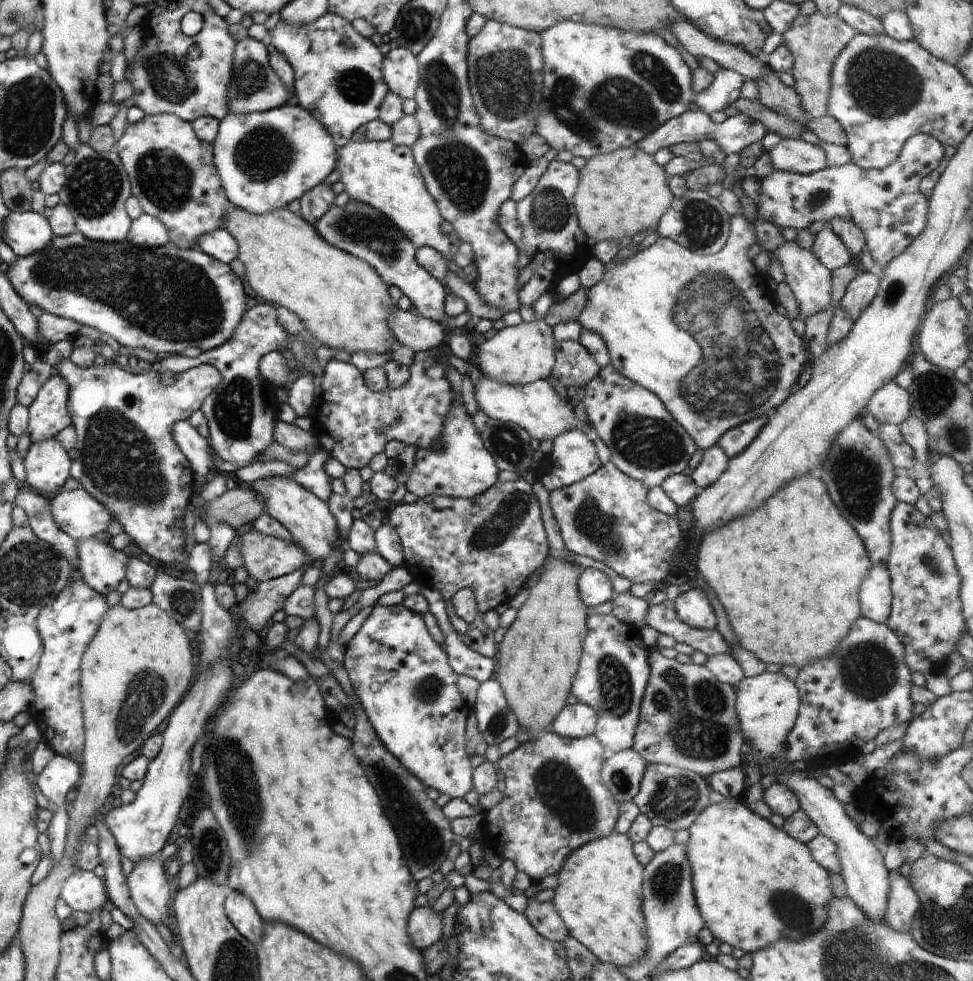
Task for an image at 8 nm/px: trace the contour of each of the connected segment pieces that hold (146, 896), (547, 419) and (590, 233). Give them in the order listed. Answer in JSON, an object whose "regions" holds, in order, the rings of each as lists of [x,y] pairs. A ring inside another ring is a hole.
{"regions":[[[[160,853],[137,860],[127,876],[127,885],[132,902],[149,923],[154,926],[158,922],[171,924],[174,883],[166,873],[166,864],[160,859]]],[[[482,374],[480,383],[475,386],[475,396],[480,410],[485,412],[490,419],[500,419],[517,424],[527,430],[530,438],[536,438],[540,442],[542,440],[554,441],[559,434],[574,429],[584,431],[591,441],[599,438],[594,427],[579,420],[574,415],[574,408],[569,400],[562,399],[546,379],[540,379],[527,385],[507,385]]],[[[632,145],[614,152],[589,158],[586,165],[579,170],[579,183],[573,196],[579,225],[587,237],[597,241],[621,240],[624,236],[634,236],[638,232],[651,234],[657,231],[660,219],[670,208],[674,198],[669,187],[666,171],[656,164],[653,155]]]]}

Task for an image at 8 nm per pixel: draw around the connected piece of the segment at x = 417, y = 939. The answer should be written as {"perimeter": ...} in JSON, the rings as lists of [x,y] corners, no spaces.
{"perimeter":[[[424,905],[414,908],[408,918],[407,931],[413,945],[420,950],[442,939],[442,914]]]}

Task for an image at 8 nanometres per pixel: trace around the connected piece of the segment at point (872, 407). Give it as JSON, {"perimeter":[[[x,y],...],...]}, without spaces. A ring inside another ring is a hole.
{"perimeter":[[[890,381],[876,390],[868,401],[865,412],[872,414],[882,425],[899,425],[911,413],[910,395],[896,381]]]}

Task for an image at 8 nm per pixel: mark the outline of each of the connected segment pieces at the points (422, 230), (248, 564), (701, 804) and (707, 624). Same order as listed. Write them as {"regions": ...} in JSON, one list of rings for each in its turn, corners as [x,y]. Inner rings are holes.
{"regions":[[[[392,139],[382,142],[350,140],[339,148],[338,152],[339,160],[336,169],[340,170],[340,181],[344,183],[345,191],[350,197],[373,206],[373,209],[379,210],[390,222],[396,223],[416,248],[432,247],[443,254],[448,262],[454,260],[458,246],[461,244],[459,236],[454,227],[440,214],[436,201],[428,192],[420,169],[413,159],[411,147],[394,144]]],[[[252,528],[239,531],[237,538],[241,542],[242,566],[258,583],[311,565],[309,556],[292,541],[267,537]]],[[[647,763],[639,791],[632,801],[653,825],[664,825],[677,831],[689,828],[696,817],[710,804],[710,791],[711,786],[708,781],[692,771],[672,765]]],[[[699,587],[680,593],[673,603],[677,617],[688,623],[688,626],[706,630],[716,628],[718,620],[714,609],[710,605],[708,595]]]]}

